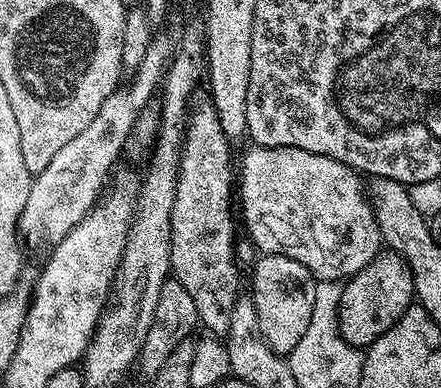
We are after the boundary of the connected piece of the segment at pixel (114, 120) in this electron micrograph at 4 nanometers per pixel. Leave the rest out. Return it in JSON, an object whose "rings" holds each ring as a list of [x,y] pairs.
{"rings":[[[164,33],[153,34],[150,49],[146,49],[146,57],[142,57],[142,65],[131,72],[129,79],[132,80],[129,83],[127,80],[114,93],[110,93],[102,109],[98,109],[94,121],[90,121],[90,125],[86,125],[78,137],[62,145],[62,149],[58,149],[58,154],[50,160],[50,165],[34,176],[18,228],[19,238],[25,244],[28,242],[32,247],[40,247],[43,243],[60,243],[62,237],[66,237],[66,233],[70,233],[70,229],[74,229],[74,225],[86,217],[88,210],[100,198],[106,187],[104,178],[111,173],[116,158],[124,149],[124,142],[133,134],[136,118],[149,106],[148,101],[155,89],[157,92],[170,61],[170,43],[168,47],[167,37],[160,34]]]}

